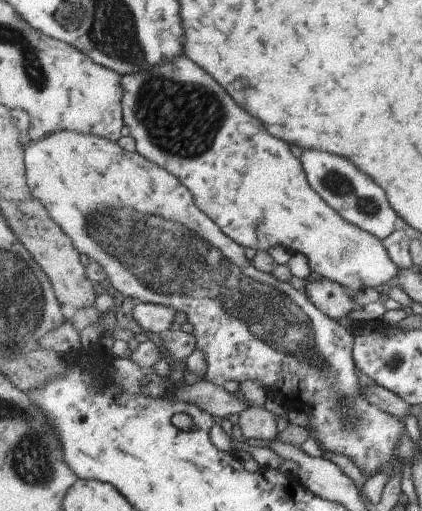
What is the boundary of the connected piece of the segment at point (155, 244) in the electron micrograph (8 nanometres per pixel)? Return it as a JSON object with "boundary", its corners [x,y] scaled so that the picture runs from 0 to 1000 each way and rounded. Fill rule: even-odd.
{"boundary":[[[142,256],[118,264],[104,274],[73,274],[62,288],[64,301],[64,346],[81,389],[102,395],[114,415],[133,429],[133,434],[164,458],[175,481],[194,495],[232,513],[254,532],[263,556],[301,583],[336,593],[379,593],[422,611],[436,611],[457,636],[460,654],[467,658],[467,685],[479,687],[495,708],[495,726],[488,744],[531,755],[545,744],[583,748],[607,744],[645,767],[642,775],[664,775],[675,795],[690,800],[720,802],[732,810],[737,824],[732,838],[744,855],[770,885],[782,888],[813,888],[825,892],[855,918],[858,928],[891,928],[905,922],[919,908],[938,908],[945,896],[945,875],[960,859],[962,830],[955,820],[927,806],[910,802],[903,791],[886,791],[874,775],[867,775],[867,757],[877,746],[851,718],[841,703],[841,661],[836,650],[806,636],[799,626],[777,618],[737,583],[716,568],[706,568],[694,556],[659,546],[640,534],[616,528],[604,511],[592,509],[592,493],[543,456],[526,450],[524,440],[483,415],[462,391],[462,384],[448,364],[400,333],[336,305],[327,295],[299,297],[277,278],[244,272],[227,264],[206,264],[185,256]]]}

